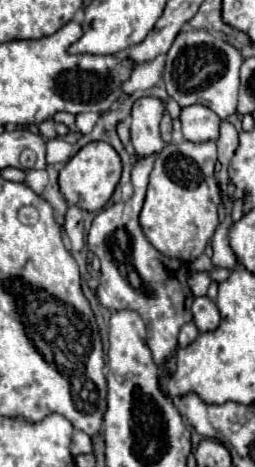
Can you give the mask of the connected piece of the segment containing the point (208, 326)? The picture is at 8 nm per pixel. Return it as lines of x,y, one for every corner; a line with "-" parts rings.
197,297
191,305
191,311
193,311
193,321
201,333
215,331
221,323
219,309
217,309
215,301
211,301
209,297

